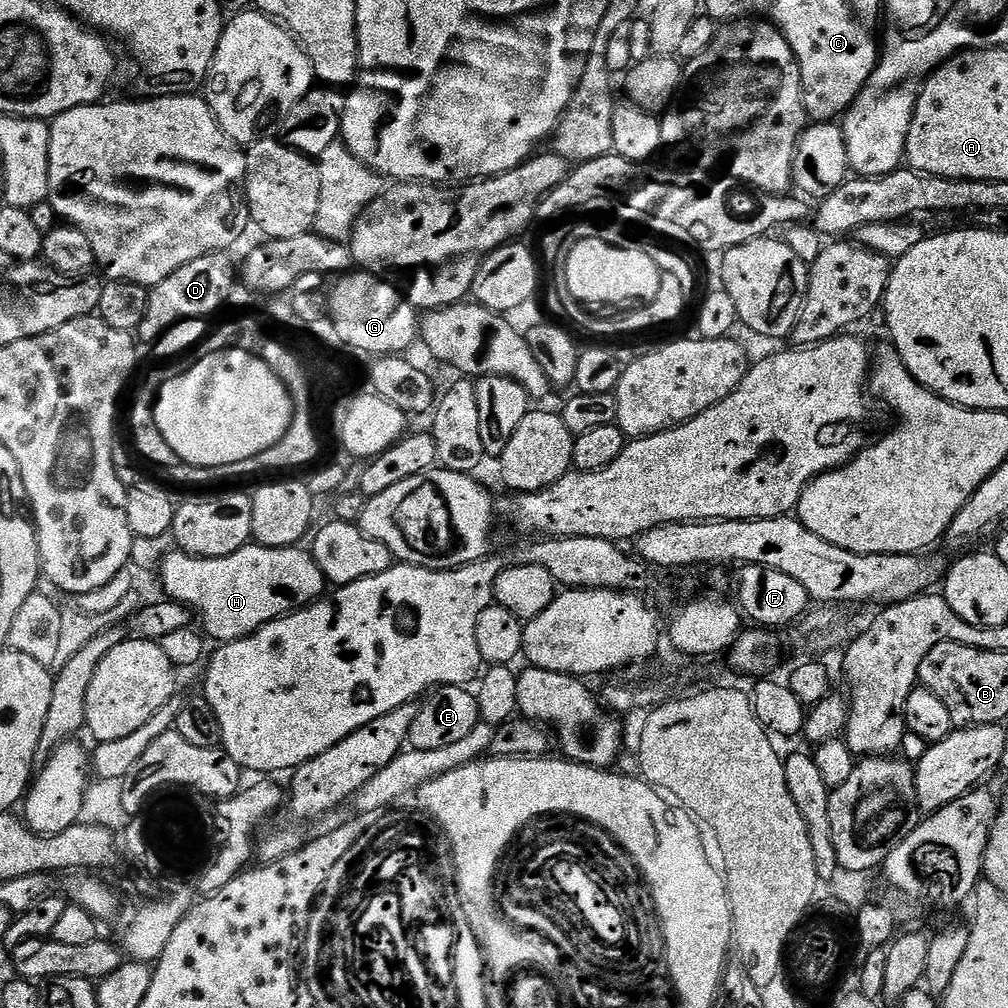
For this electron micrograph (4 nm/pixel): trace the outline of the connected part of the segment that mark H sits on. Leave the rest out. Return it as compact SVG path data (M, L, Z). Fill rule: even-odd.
M250 542L242 550L234 550L234 554L226 554L222 558L198 558L172 550L161 561L158 576L164 587L163 595L191 608L205 637L213 636L216 642L241 640L271 620L288 616L325 595L326 581L318 562L312 557L311 551L304 549L303 552L302 549L300 546L264 548L261 544Z

